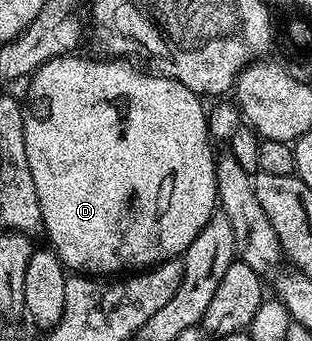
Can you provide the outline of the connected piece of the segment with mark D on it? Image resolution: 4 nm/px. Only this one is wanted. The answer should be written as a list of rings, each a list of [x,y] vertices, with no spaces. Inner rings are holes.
[[[80,54],[60,55],[47,61],[34,71],[28,80],[29,92],[23,95],[23,137],[27,165],[31,165],[31,177],[35,177],[35,193],[39,197],[43,235],[49,238],[48,246],[56,251],[61,262],[73,273],[84,273],[94,277],[113,277],[118,273],[136,273],[142,269],[156,267],[168,259],[184,255],[200,230],[218,210],[216,185],[216,162],[208,127],[206,104],[202,96],[196,95],[187,85],[154,73],[140,71],[121,59],[80,59]]]

